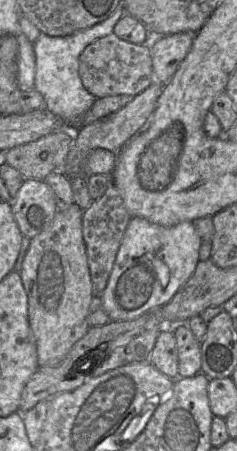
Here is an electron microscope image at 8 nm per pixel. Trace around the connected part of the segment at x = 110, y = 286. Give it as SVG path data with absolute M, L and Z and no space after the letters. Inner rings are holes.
M132 217L101 296L111 321L134 320L166 305L194 273L202 239L191 221L166 227Z

